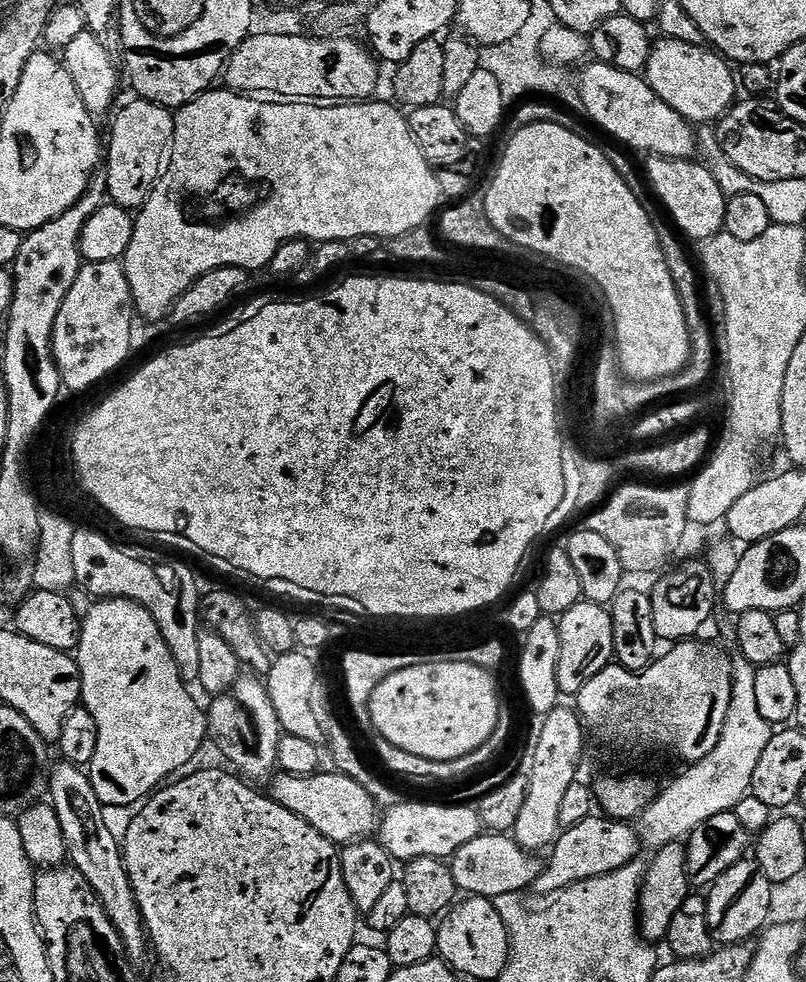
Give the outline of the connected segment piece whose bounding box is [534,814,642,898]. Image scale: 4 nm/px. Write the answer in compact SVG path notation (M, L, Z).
M593 814L586 818L586 822L578 822L578 826L563 829L556 837L556 843L550 849L552 857L541 867L534 892L544 896L543 898L552 898L563 888L598 878L602 874L610 874L614 870L622 870L622 866L641 855L640 848L642 849L642 837L631 823Z

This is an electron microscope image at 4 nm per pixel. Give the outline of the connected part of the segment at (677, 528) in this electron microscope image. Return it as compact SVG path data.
M628 484L618 488L607 497L608 505L606 500L603 507L596 510L601 512L591 513L593 516L586 520L586 526L594 530L594 534L602 534L602 538L618 550L618 562L622 562L625 573L663 569L663 564L679 550L684 535L690 531L688 488L651 488L648 484Z

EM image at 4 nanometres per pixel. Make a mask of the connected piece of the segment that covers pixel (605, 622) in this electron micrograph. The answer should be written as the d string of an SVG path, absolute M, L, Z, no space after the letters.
M581 602L566 610L566 614L559 617L560 641L562 650L558 658L558 686L565 697L575 697L577 692L594 678L606 665L613 663L614 626L612 613L603 604Z

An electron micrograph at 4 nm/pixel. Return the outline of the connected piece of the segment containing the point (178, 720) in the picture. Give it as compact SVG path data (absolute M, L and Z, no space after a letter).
M113 598L93 603L82 619L80 646L74 659L80 667L82 707L90 710L98 726L98 750L94 750L90 765L94 794L98 794L101 804L109 809L139 805L165 781L175 777L179 768L186 767L199 754L204 740L206 744L209 735L205 709L199 708L195 698L188 693L189 685L180 677L180 668L158 630L158 622L133 600Z

